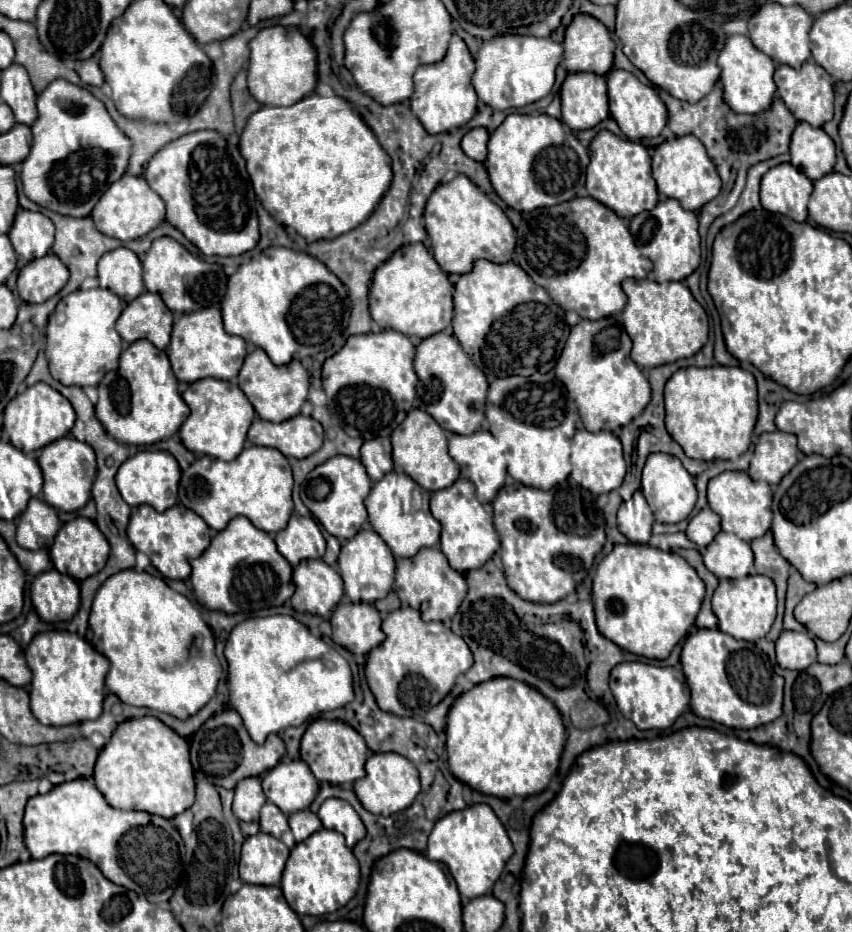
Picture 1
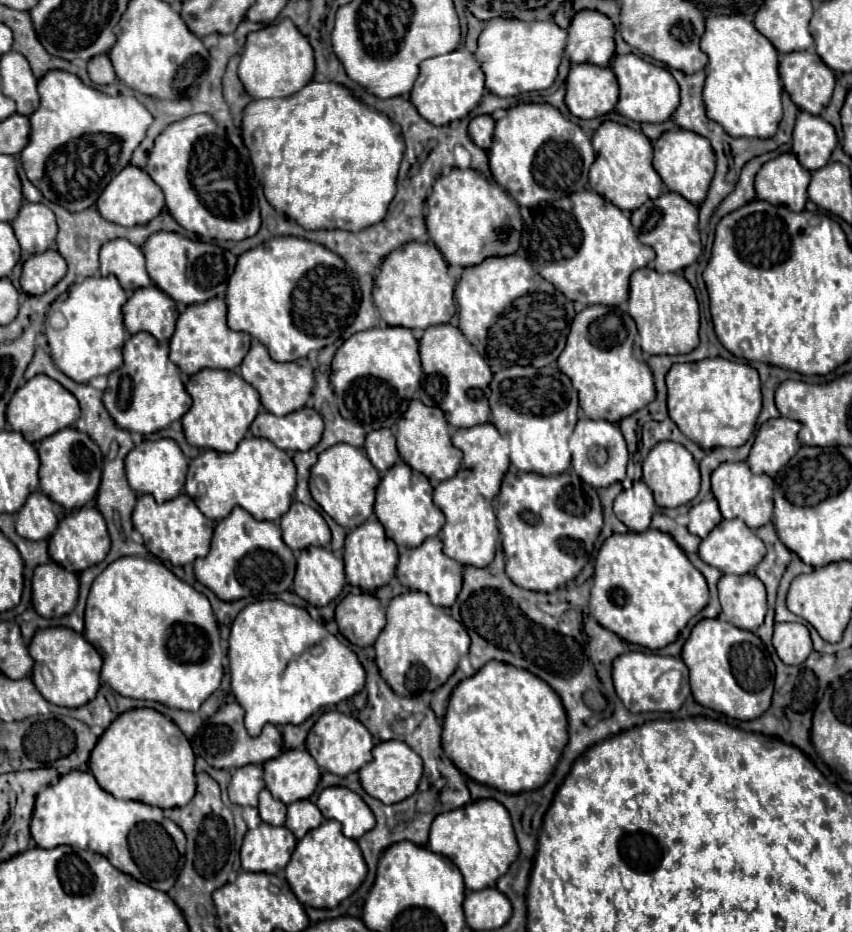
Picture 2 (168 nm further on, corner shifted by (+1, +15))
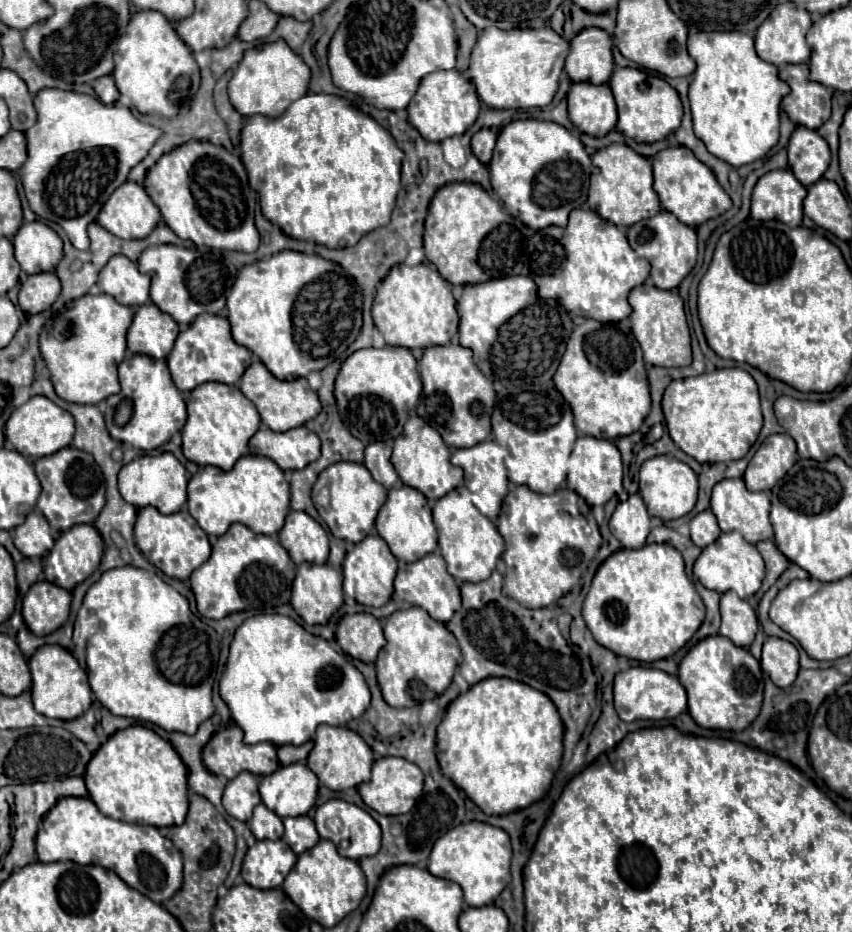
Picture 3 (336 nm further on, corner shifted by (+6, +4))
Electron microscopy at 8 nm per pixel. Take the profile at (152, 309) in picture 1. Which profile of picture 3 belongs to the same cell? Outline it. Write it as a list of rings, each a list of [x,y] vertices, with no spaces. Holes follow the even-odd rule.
[[[146,304],[138,308],[128,330],[128,350],[132,354],[146,354],[164,360],[170,354],[178,332],[178,324],[166,312],[156,304]]]

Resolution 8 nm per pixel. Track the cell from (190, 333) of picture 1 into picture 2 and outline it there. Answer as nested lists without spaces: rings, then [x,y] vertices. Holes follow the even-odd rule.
[[[221,297],[207,299],[203,303],[193,303],[187,305],[187,309],[179,315],[175,333],[171,337],[171,353],[169,359],[185,373],[193,375],[205,367],[211,369],[235,369],[241,365],[243,357],[249,351],[251,345],[251,335],[241,333],[241,331],[231,331],[225,321],[227,305]]]

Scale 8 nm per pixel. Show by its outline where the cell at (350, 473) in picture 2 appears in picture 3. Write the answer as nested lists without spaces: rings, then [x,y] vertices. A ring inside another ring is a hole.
[[[338,462],[338,464],[332,464],[330,468],[326,468],[318,476],[312,496],[316,498],[318,490],[322,490],[322,488],[328,488],[328,492],[330,492],[330,508],[326,510],[326,508],[318,506],[318,512],[324,518],[324,522],[328,524],[332,536],[346,540],[346,542],[354,542],[354,544],[364,540],[374,528],[376,514],[382,508],[382,504],[386,502],[388,490],[382,488],[382,484],[378,484],[370,476],[370,472],[364,464],[356,464],[356,462]]]

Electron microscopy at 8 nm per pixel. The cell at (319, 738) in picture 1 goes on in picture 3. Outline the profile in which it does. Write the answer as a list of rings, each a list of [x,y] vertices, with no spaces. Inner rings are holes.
[[[334,726],[318,728],[314,736],[314,748],[308,754],[308,768],[318,776],[322,786],[328,786],[330,790],[348,790],[362,782],[368,782],[372,764],[374,764],[372,750],[356,732]]]

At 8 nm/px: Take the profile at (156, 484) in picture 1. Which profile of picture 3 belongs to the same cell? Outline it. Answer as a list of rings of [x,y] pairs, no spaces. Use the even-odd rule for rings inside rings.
[[[158,454],[158,456],[142,456],[132,460],[130,464],[124,464],[120,474],[118,474],[118,488],[120,494],[126,502],[134,504],[136,508],[144,506],[154,506],[162,514],[174,514],[184,508],[188,496],[186,496],[186,486],[188,486],[188,476],[186,468],[180,464],[180,460],[170,454]]]

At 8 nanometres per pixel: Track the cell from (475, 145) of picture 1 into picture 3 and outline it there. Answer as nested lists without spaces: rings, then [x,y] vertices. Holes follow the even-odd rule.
[[[482,128],[480,132],[476,132],[472,136],[472,152],[478,160],[482,160],[482,164],[490,162],[496,138],[498,138],[498,132],[490,130],[490,128]]]

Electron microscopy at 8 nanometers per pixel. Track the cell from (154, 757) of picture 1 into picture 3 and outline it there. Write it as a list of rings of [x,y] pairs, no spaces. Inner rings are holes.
[[[130,726],[110,736],[92,756],[84,774],[88,796],[104,816],[156,828],[185,822],[189,809],[187,777],[187,768],[174,748],[144,726]]]

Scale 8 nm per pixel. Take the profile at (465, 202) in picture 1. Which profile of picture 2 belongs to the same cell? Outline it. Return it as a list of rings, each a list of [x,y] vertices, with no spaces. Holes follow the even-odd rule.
[[[453,167],[447,175],[439,177],[433,185],[433,193],[427,197],[427,231],[431,241],[437,245],[437,249],[443,253],[445,261],[449,265],[461,265],[471,267],[481,263],[485,257],[493,255],[511,255],[521,245],[521,231],[523,231],[523,219],[519,215],[519,207],[509,197],[505,189],[499,185],[489,183],[485,177],[481,177],[475,169],[457,169]]]

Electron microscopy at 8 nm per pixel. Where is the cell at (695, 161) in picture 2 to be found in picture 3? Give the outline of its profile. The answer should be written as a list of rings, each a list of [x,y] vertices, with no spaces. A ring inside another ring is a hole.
[[[682,146],[666,148],[666,150],[658,152],[656,156],[652,156],[650,162],[654,168],[654,190],[660,196],[662,208],[666,212],[672,212],[674,216],[678,216],[678,220],[682,220],[682,224],[696,228],[696,226],[704,224],[706,220],[722,216],[732,206],[730,198],[718,184],[714,172],[710,172],[710,168],[706,168],[706,164],[702,164],[694,156],[694,152],[690,152],[688,148],[682,148]]]

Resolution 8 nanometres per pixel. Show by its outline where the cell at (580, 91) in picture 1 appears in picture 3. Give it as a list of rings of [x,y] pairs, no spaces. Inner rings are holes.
[[[590,82],[572,84],[568,92],[568,116],[580,132],[596,138],[606,136],[618,122],[610,88],[606,84],[596,86]]]

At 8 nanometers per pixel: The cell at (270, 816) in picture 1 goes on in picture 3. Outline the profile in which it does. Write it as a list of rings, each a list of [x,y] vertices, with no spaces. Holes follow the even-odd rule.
[[[258,804],[254,808],[250,830],[256,836],[256,840],[280,840],[284,834],[282,820],[274,812],[270,812],[264,804]]]

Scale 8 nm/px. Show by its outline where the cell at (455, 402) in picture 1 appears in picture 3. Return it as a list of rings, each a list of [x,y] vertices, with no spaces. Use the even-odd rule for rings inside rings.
[[[460,344],[430,346],[418,364],[422,378],[422,398],[418,404],[418,416],[438,430],[444,442],[452,448],[472,448],[486,440],[492,432],[490,416],[496,404],[496,392],[492,380],[486,378],[472,360],[472,352]]]

